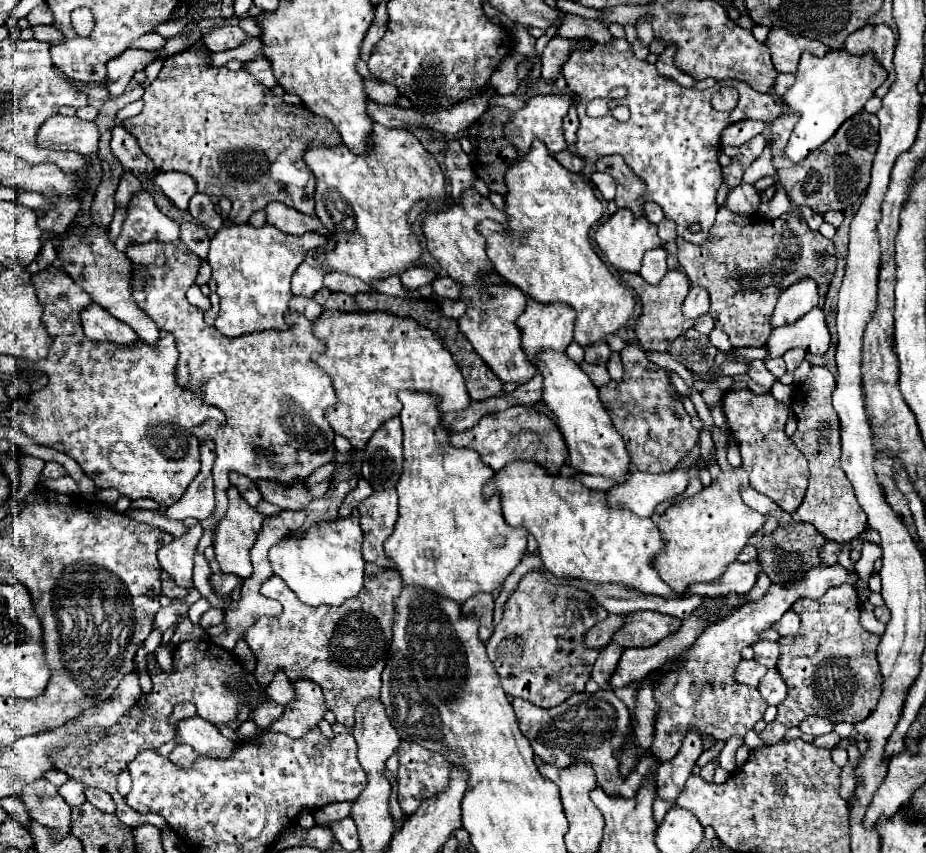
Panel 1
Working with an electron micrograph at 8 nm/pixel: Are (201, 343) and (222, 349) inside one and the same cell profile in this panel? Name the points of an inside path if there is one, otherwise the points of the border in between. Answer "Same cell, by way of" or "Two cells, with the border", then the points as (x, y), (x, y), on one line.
Same cell, by way of (212, 348)

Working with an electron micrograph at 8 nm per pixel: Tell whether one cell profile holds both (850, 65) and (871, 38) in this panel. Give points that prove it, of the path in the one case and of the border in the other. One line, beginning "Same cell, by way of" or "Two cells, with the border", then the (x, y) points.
Two cells, with the border (843, 49), (855, 55), (873, 54), (873, 57), (876, 57), (877, 63), (888, 71), (888, 79), (882, 85)

